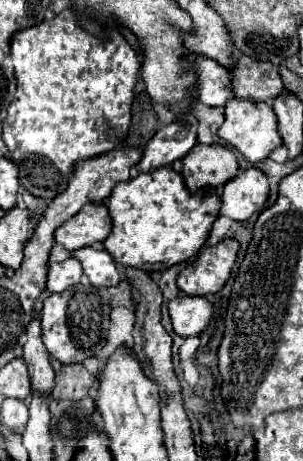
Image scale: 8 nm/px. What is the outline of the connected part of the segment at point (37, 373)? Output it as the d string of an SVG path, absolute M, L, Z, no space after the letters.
M31 319L27 325L27 341L23 345L23 359L29 367L29 377L31 377L31 387L33 391L51 391L55 385L53 381L53 367L49 363L49 353L41 341L41 325L39 319Z

